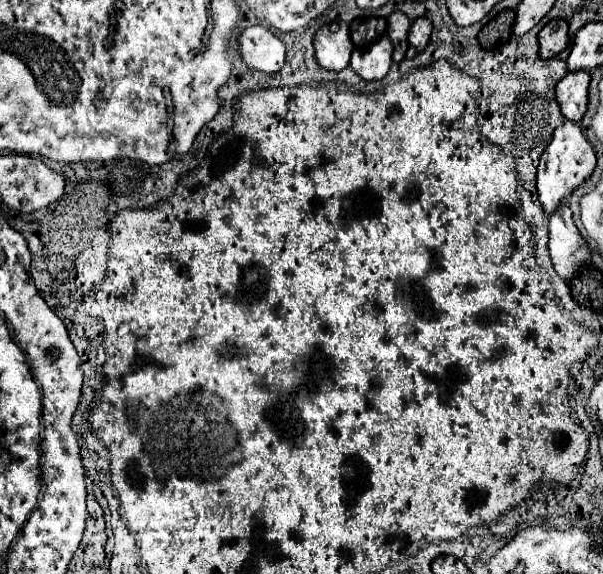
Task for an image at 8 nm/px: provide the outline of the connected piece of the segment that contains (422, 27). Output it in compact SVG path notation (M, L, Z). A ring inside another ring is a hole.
M419 17L413 21L411 29L409 29L409 49L407 49L407 57L413 59L415 53L421 53L431 37L431 21L427 17Z

